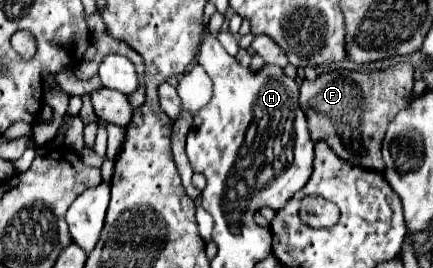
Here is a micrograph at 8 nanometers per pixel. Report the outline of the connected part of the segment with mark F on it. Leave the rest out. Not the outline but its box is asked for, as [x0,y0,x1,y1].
[300,62,414,172]

